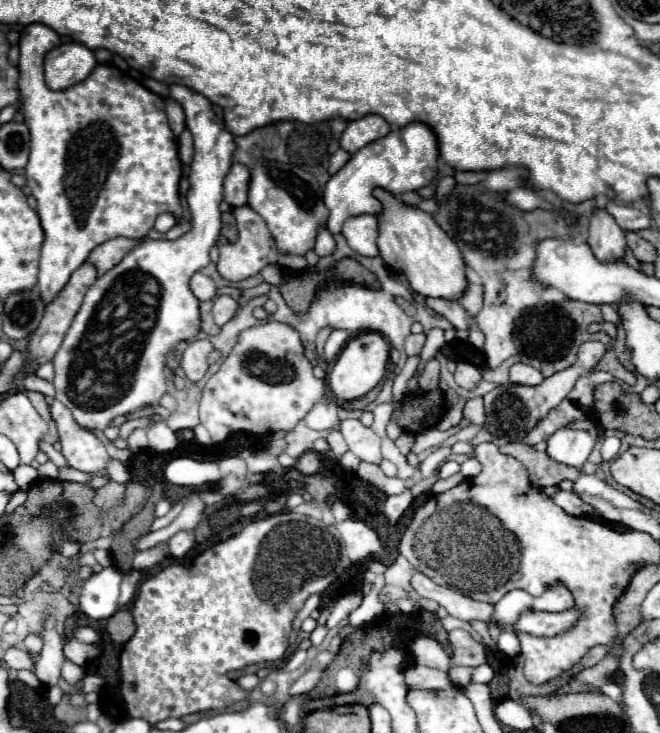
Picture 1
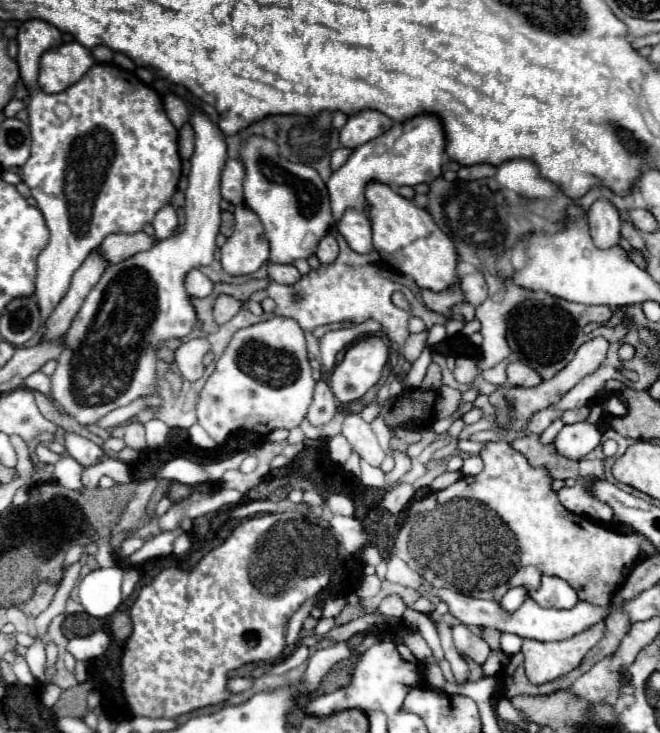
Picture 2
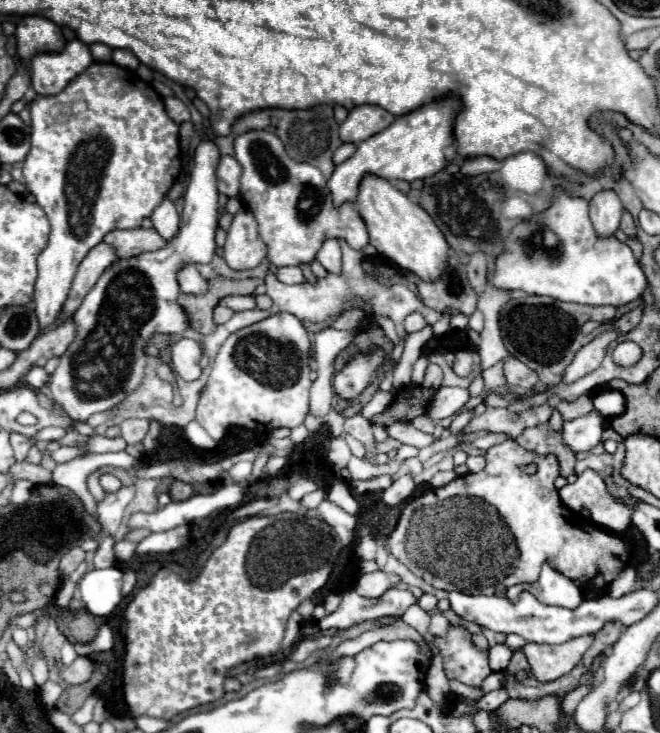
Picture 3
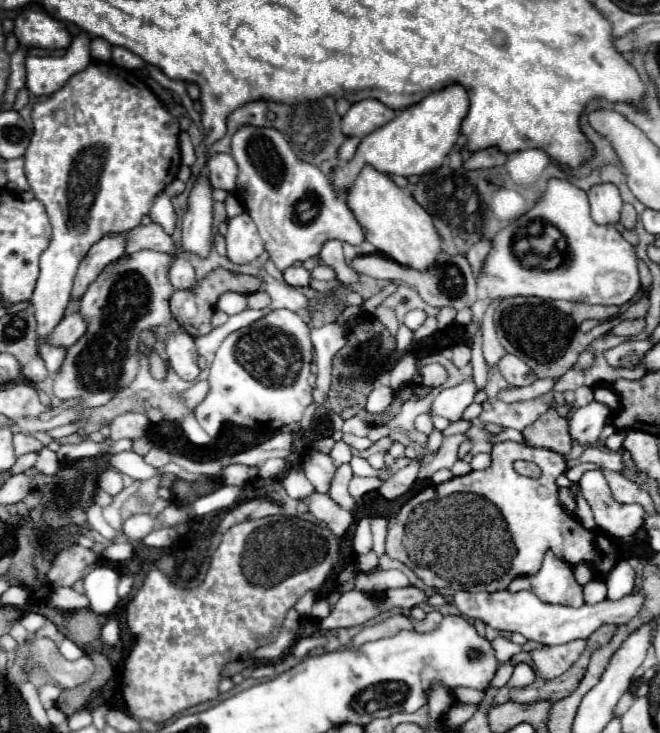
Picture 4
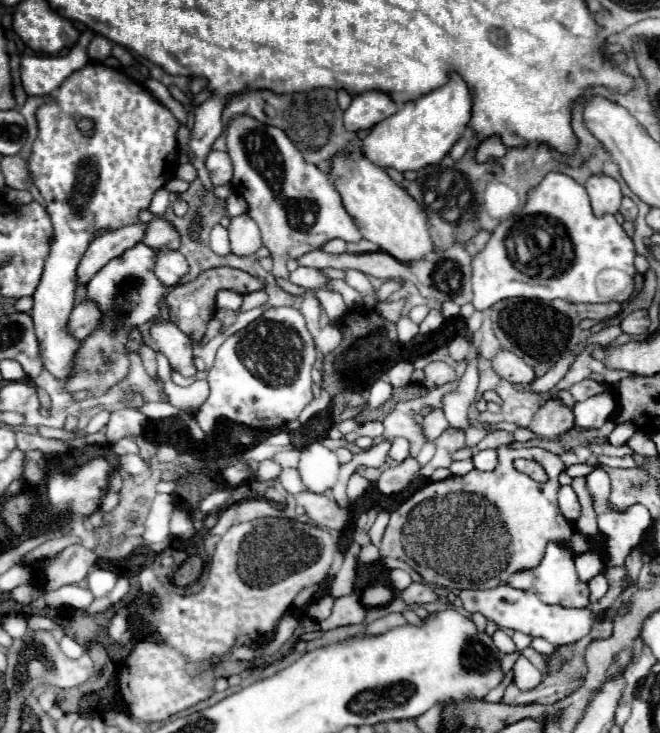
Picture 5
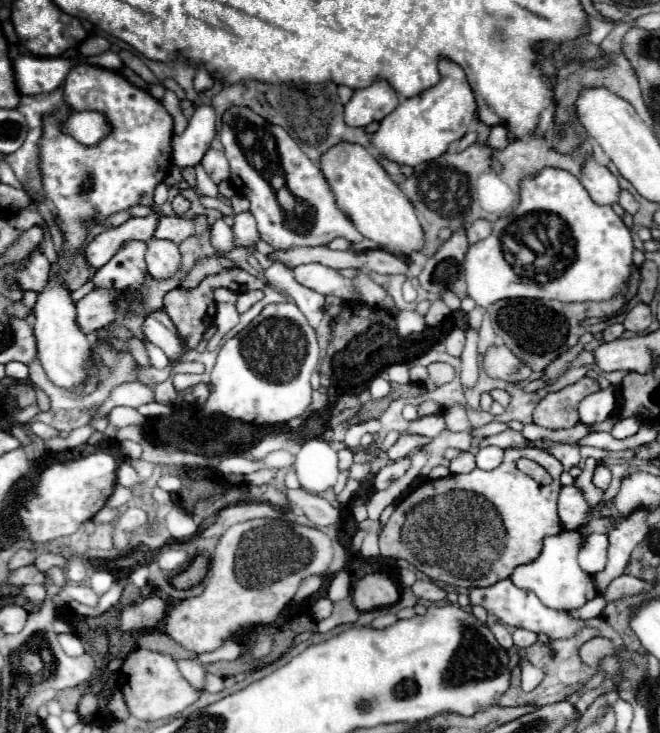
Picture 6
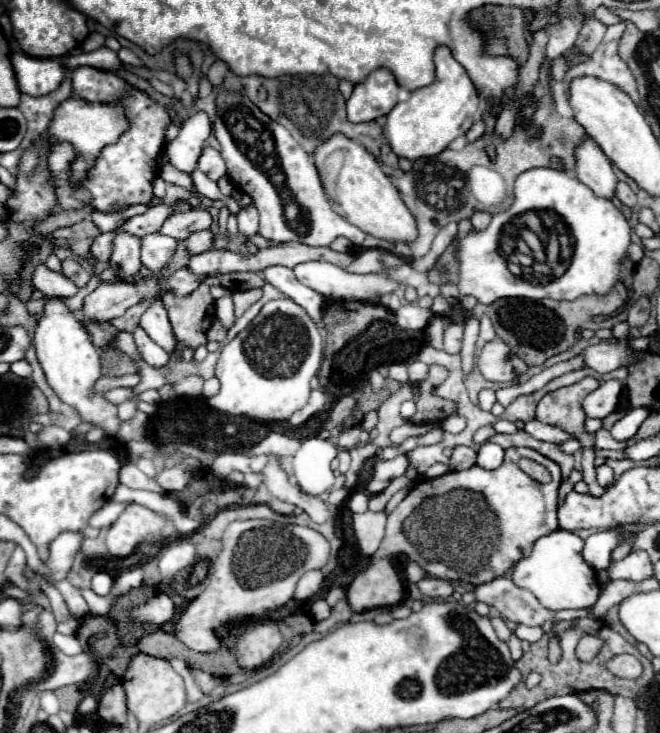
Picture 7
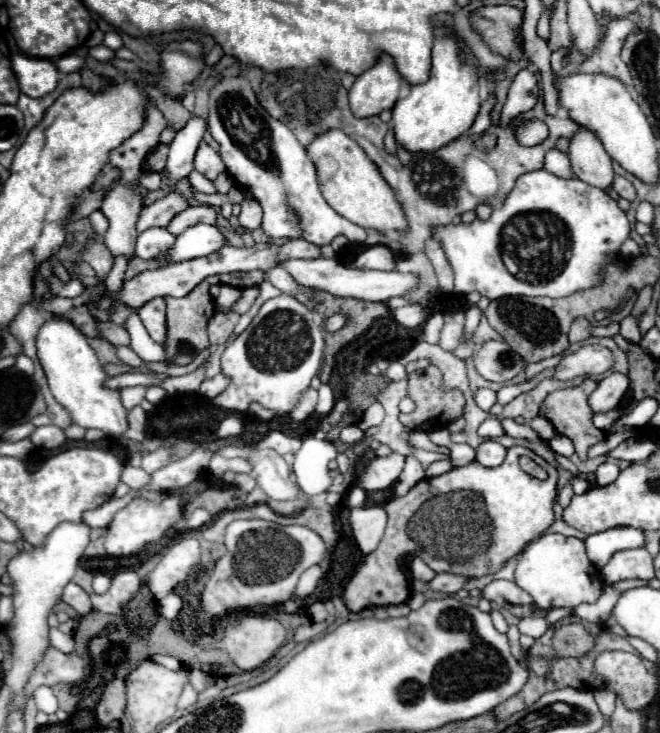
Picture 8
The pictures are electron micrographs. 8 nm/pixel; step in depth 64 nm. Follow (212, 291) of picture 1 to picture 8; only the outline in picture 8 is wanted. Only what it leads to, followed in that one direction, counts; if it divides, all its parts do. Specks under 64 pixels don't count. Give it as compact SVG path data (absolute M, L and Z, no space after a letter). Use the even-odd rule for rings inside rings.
M148 228L144 230L136 240L136 256L144 260L152 260L152 256L158 256L176 240L174 234L170 234L166 228Z

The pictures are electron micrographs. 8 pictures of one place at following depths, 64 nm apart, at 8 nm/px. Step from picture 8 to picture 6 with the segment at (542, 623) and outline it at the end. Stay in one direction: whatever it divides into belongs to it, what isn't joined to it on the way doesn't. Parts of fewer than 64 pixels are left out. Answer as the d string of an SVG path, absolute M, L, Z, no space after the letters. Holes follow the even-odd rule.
M516 628L516 632L514 632L512 636L514 636L514 646L516 646L516 650L528 648L528 646L532 646L532 644L538 640L538 634L536 634L536 632L524 630L524 628Z

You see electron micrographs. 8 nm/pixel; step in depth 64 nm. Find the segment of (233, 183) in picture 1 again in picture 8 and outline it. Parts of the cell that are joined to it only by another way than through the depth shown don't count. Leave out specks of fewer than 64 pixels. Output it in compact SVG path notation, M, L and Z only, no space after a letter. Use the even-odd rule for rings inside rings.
M202 142L198 146L196 158L194 158L194 170L198 170L208 180L214 180L220 172L226 170L226 166L224 166L220 154L214 148L210 148L206 142Z

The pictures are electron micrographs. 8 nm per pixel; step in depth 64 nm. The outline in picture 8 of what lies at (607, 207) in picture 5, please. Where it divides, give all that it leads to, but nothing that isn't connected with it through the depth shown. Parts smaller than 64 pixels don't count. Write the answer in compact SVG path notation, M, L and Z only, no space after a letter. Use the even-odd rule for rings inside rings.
M580 128L570 138L570 162L574 176L586 184L606 190L614 180L612 158L592 130Z

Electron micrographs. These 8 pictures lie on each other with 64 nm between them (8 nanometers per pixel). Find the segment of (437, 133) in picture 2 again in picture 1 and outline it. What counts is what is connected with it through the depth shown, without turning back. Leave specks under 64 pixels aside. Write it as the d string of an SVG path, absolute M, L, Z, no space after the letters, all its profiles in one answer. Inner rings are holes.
M412 122L402 128L394 128L384 138L366 144L356 154L352 154L346 166L342 166L324 188L324 202L330 210L326 228L332 234L340 234L342 224L348 216L380 214L380 202L376 202L372 196L372 190L378 186L392 194L428 186L438 174L438 158L438 138L434 130L424 122Z

